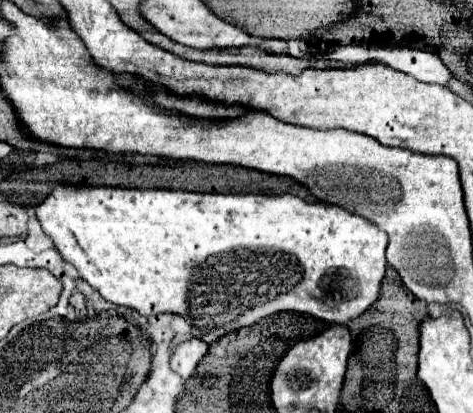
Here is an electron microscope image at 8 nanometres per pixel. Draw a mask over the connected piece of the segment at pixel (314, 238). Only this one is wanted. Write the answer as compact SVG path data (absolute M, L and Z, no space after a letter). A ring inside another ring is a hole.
M55 185L41 203L33 205L33 211L43 233L51 237L61 257L77 269L83 281L93 283L93 289L107 301L131 307L143 315L177 313L193 327L193 337L205 343L213 343L235 329L251 327L283 311L307 313L327 323L345 325L379 299L387 267L385 249L389 237L385 231L341 207L309 203L295 195L225 195L171 189ZM339 270L348 271L351 279L359 282L361 293L357 297L333 301L333 297L323 295L319 289L321 277Z

